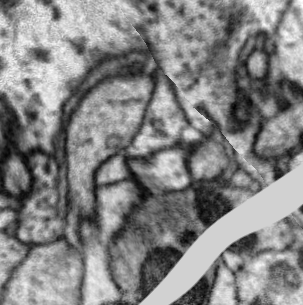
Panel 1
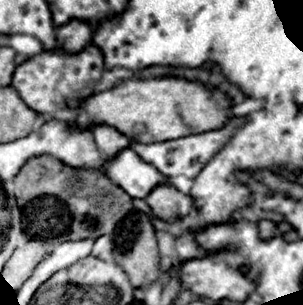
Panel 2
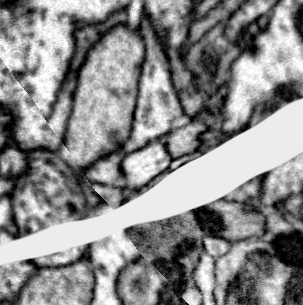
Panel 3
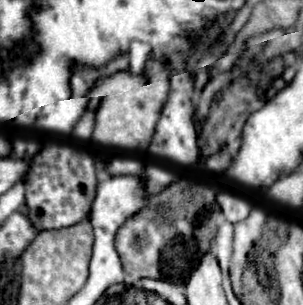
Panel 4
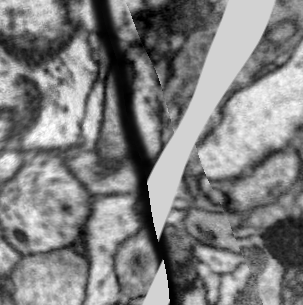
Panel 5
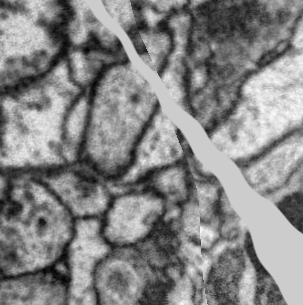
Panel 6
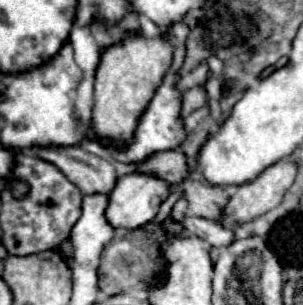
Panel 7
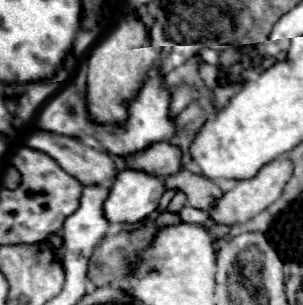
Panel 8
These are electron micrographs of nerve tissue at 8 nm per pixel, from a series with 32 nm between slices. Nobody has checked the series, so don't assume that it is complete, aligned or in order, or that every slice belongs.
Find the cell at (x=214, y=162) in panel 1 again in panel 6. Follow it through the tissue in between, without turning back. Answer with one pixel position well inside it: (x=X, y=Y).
(x=172, y=182)

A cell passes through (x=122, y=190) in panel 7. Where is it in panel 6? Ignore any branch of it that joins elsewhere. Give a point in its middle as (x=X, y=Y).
(x=129, y=219)

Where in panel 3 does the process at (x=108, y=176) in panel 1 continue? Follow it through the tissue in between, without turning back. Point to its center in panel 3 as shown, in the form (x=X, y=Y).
(x=107, y=171)

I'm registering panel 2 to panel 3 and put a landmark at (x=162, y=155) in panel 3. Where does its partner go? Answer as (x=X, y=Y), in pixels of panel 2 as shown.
(x=142, y=183)

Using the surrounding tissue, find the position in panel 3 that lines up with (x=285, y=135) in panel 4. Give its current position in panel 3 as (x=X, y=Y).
(x=263, y=78)

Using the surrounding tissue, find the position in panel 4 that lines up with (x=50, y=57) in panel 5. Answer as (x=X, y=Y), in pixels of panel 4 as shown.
(x=17, y=80)

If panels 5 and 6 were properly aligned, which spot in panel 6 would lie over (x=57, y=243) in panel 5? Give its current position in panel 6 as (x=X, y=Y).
(x=43, y=264)

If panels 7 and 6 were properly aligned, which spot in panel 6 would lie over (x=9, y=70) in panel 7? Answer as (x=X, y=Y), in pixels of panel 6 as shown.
(x=0, y=92)

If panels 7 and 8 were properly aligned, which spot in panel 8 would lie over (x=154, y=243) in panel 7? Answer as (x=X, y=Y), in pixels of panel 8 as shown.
(x=153, y=235)

